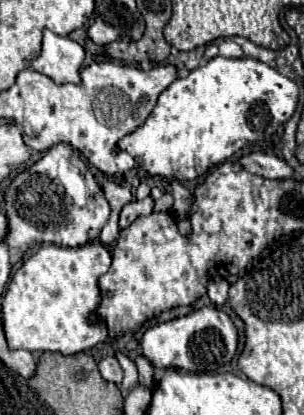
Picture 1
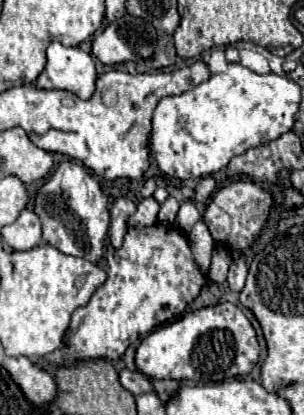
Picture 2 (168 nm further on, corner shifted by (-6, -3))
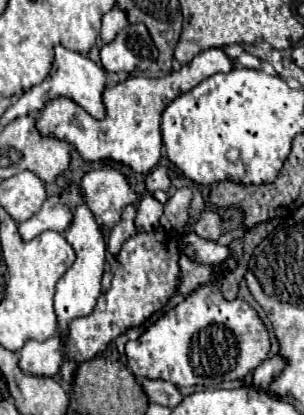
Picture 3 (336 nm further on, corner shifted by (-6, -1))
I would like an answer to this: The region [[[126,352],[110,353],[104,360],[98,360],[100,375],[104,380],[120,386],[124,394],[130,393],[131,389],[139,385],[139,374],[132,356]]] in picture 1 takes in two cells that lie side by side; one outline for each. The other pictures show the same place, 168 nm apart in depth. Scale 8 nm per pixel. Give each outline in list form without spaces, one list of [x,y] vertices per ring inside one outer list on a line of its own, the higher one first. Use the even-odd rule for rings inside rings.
[[[114,352],[115,358],[119,361],[120,367],[124,373],[120,389],[124,394],[130,393],[131,389],[136,388],[139,385],[139,374],[134,364],[132,356],[127,355],[126,352]]]
[[[110,353],[110,356],[106,356],[104,360],[98,360],[97,363],[100,371],[100,375],[104,380],[113,382],[116,385],[121,385],[124,373],[120,367],[119,361],[115,358],[114,353]]]

